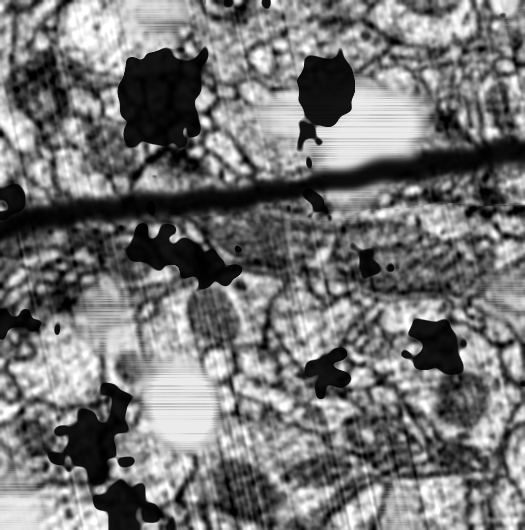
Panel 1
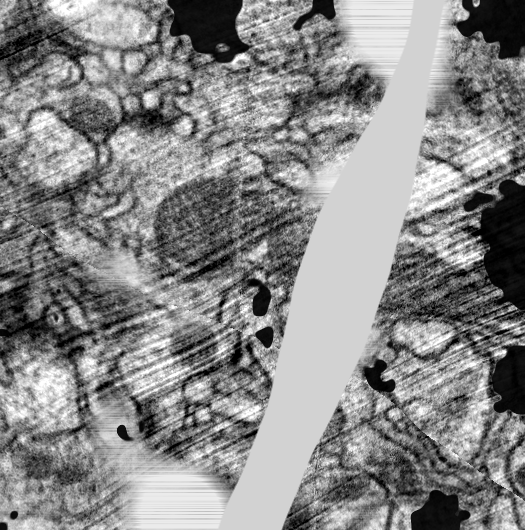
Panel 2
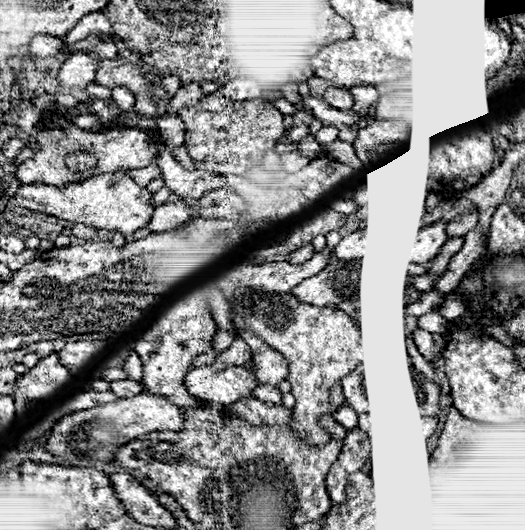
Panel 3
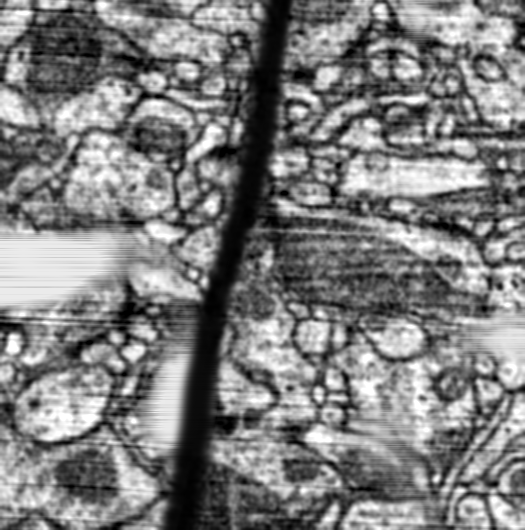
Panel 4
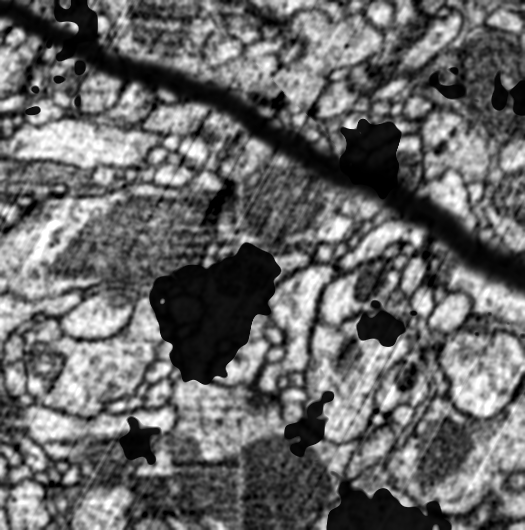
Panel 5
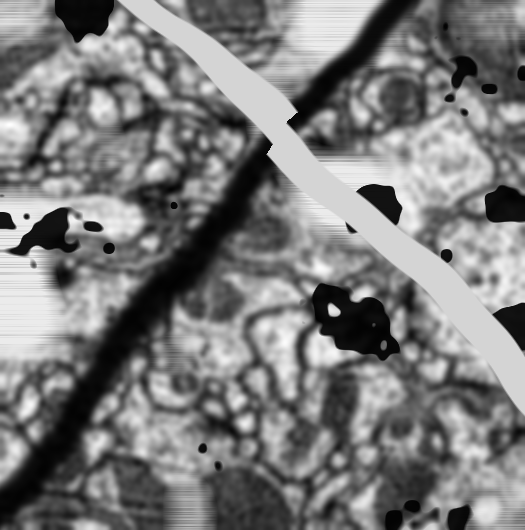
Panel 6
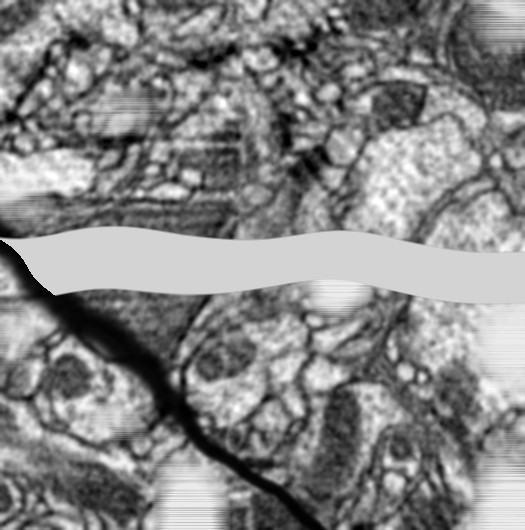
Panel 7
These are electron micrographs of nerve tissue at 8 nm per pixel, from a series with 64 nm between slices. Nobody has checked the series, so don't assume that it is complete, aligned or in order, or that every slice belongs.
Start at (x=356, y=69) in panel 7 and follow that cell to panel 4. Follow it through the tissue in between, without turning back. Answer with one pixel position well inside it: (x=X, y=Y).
(x=215, y=86)

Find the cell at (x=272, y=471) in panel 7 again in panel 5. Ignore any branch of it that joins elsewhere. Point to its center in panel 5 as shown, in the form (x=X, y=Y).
(x=292, y=412)

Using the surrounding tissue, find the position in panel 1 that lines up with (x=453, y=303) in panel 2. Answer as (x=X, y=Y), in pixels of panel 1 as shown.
(x=444, y=277)

